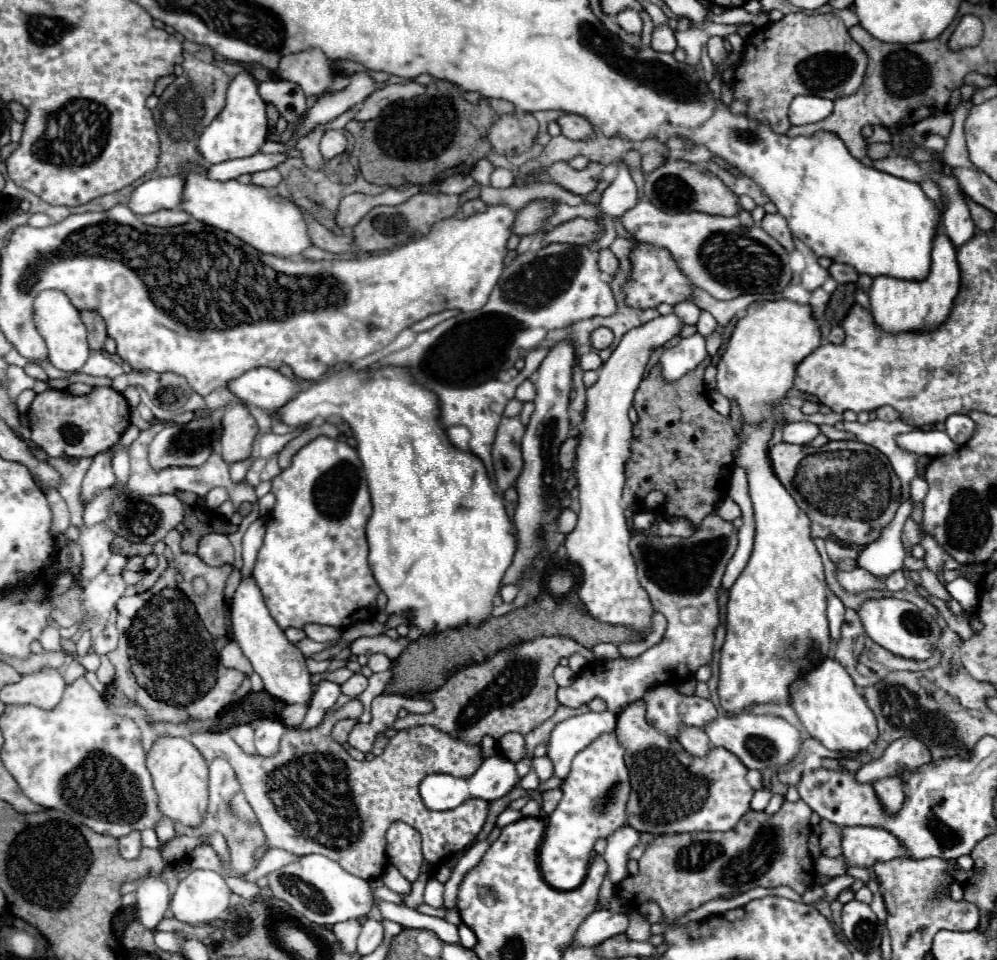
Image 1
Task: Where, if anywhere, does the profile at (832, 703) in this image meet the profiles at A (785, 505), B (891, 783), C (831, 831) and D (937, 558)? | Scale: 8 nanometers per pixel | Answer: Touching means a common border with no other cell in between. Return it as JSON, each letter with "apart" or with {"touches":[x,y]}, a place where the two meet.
{"A":{"touches":[803,675]},"B":"apart","C":"apart","D":"apart"}

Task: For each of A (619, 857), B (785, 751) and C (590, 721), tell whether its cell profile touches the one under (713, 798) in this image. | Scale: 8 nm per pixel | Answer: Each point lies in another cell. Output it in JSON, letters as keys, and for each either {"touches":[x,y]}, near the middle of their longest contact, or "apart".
{"A":{"touches":[635,829]},"B":{"touches":[733,753]},"C":{"touches":[615,722]}}

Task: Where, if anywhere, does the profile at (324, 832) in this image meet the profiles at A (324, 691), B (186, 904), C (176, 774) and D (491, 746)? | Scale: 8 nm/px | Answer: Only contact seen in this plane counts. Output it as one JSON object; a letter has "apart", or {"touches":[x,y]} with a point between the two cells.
{"A":{"touches":[316,725]},"B":"apart","C":{"touches":[197,749]},"D":{"touches":[480,751]}}

